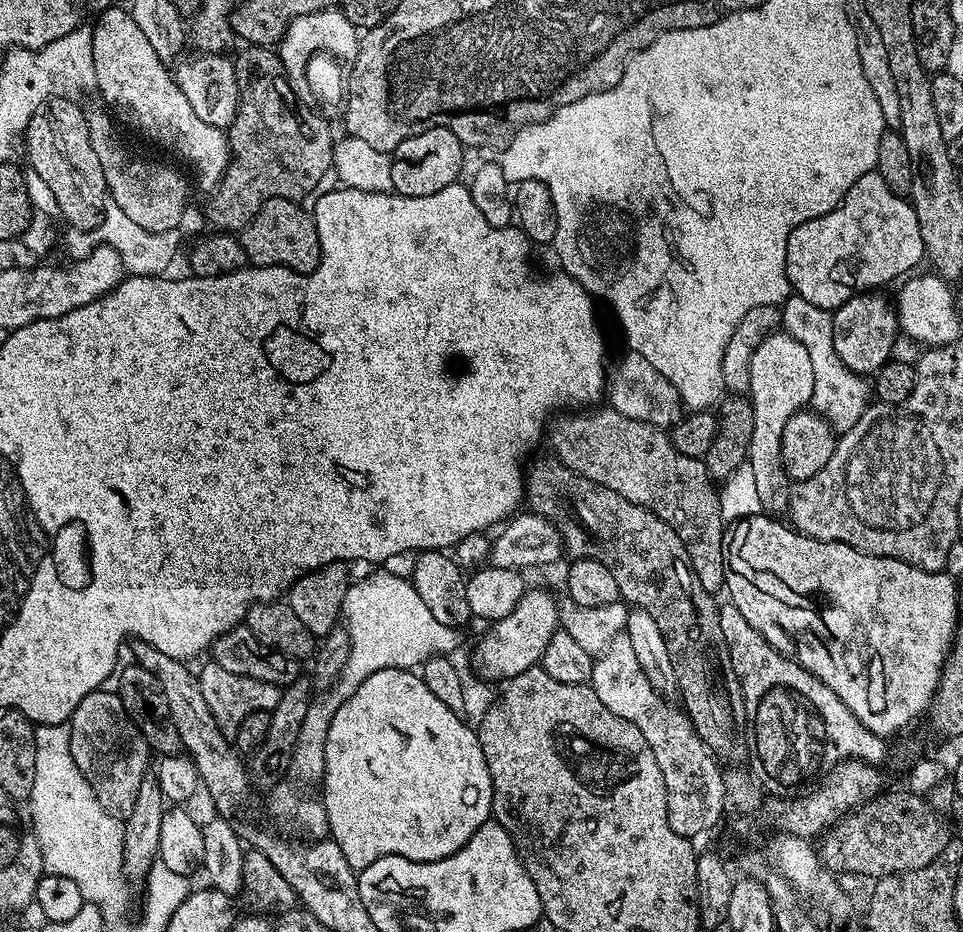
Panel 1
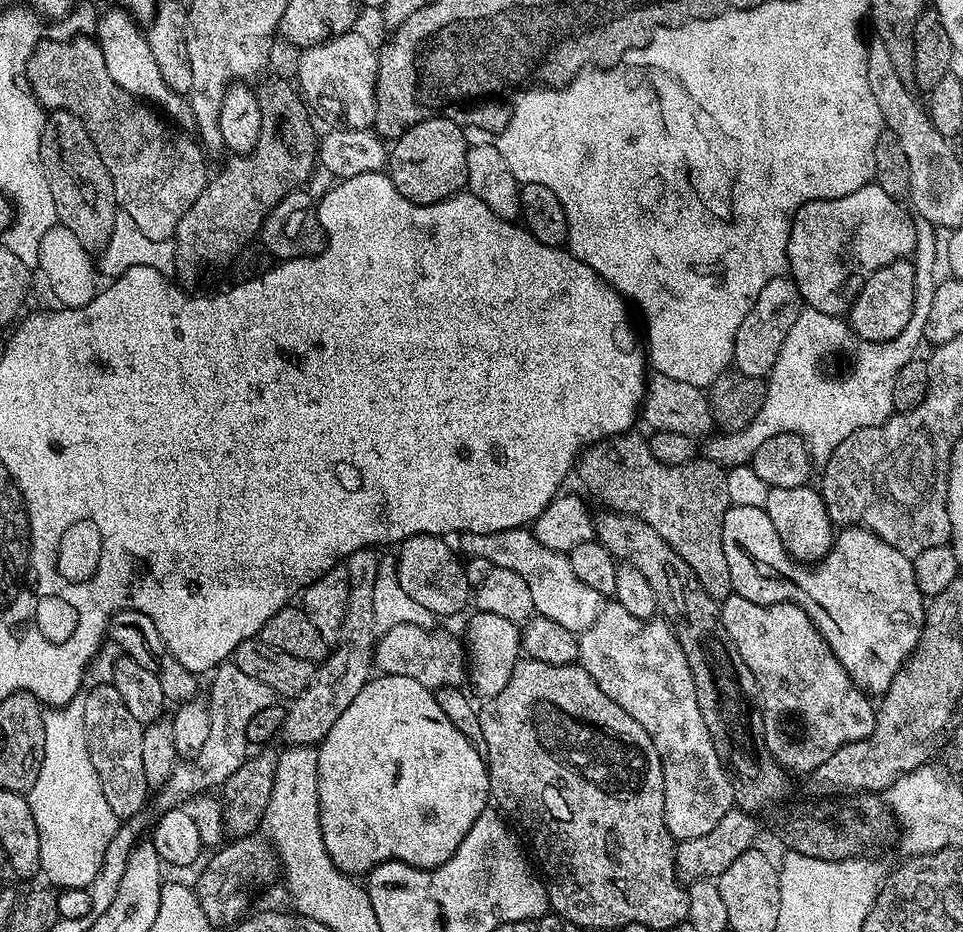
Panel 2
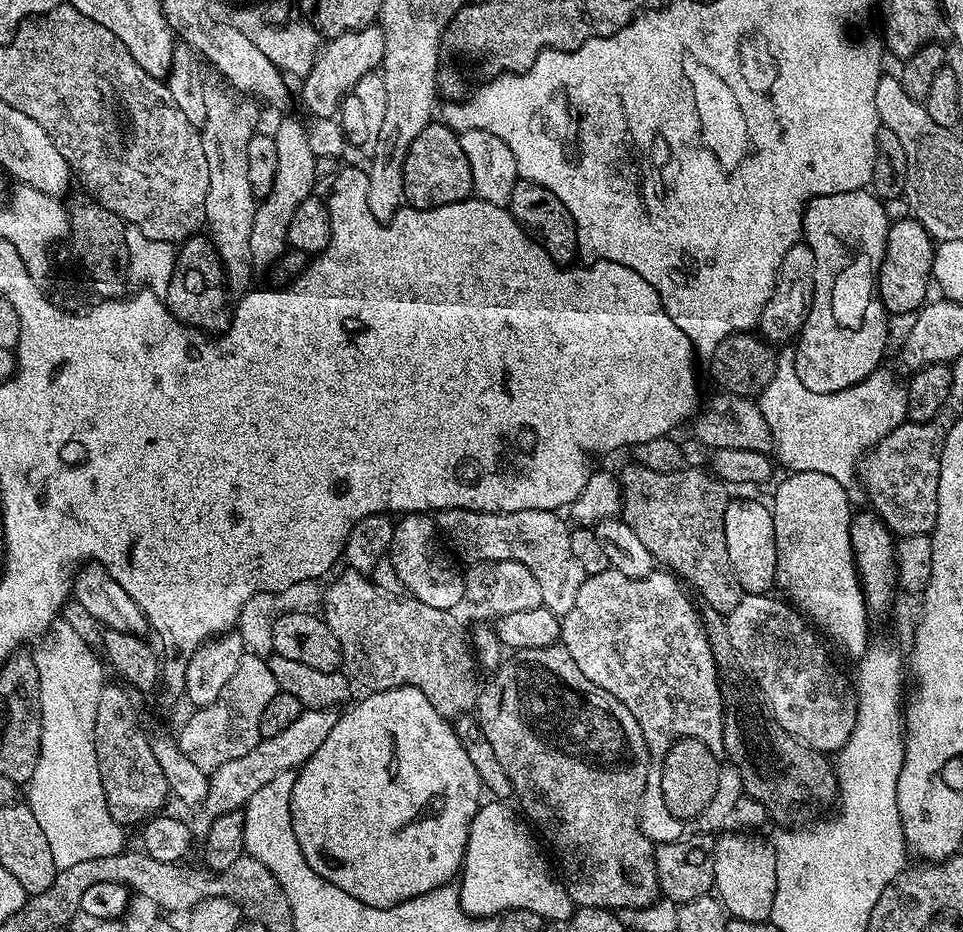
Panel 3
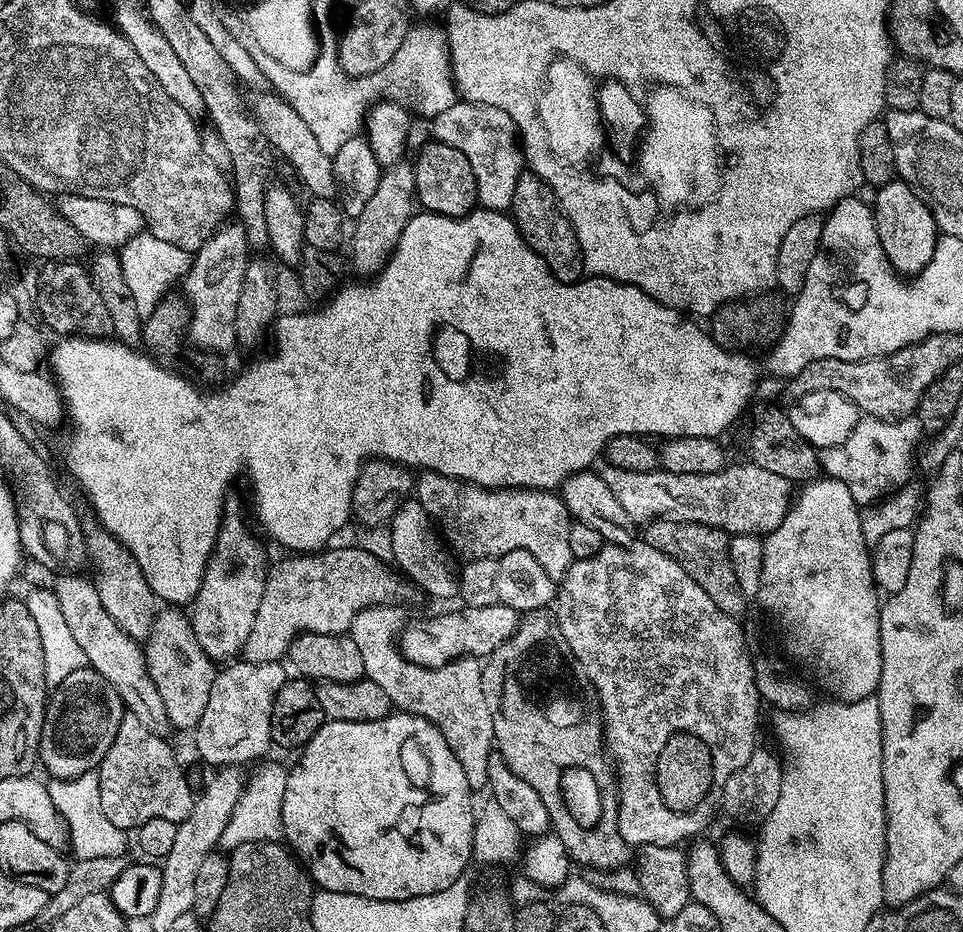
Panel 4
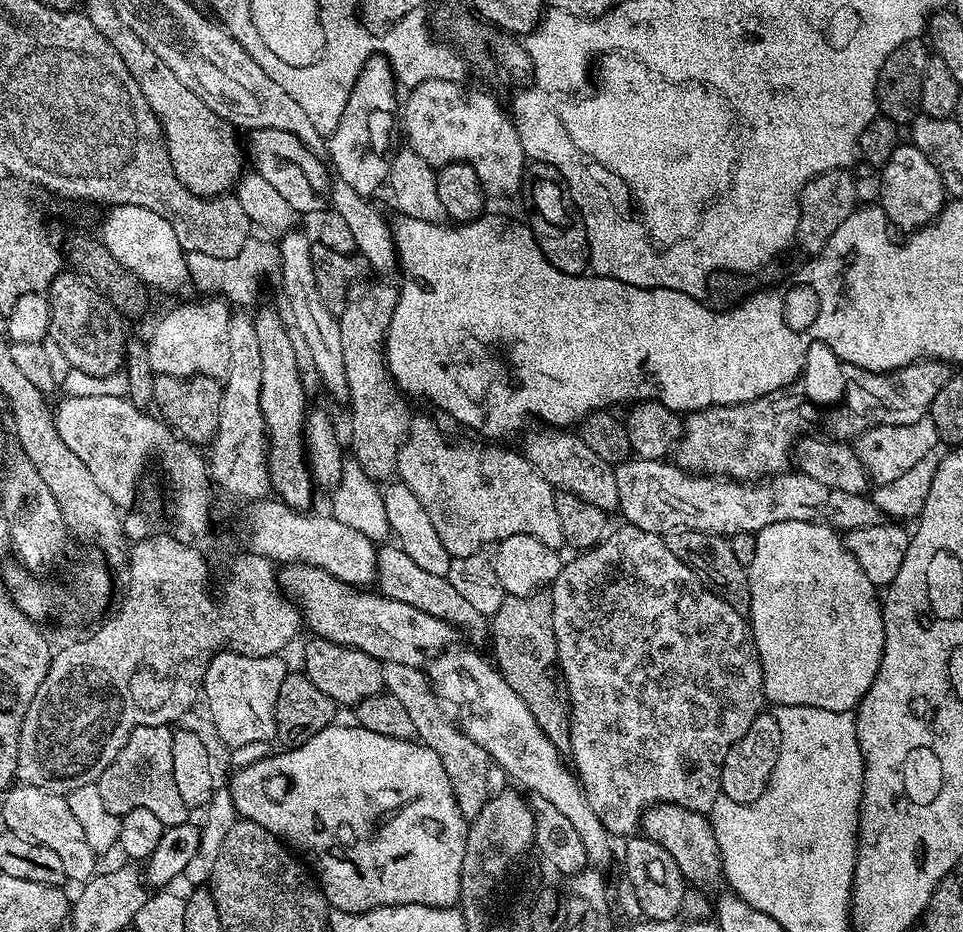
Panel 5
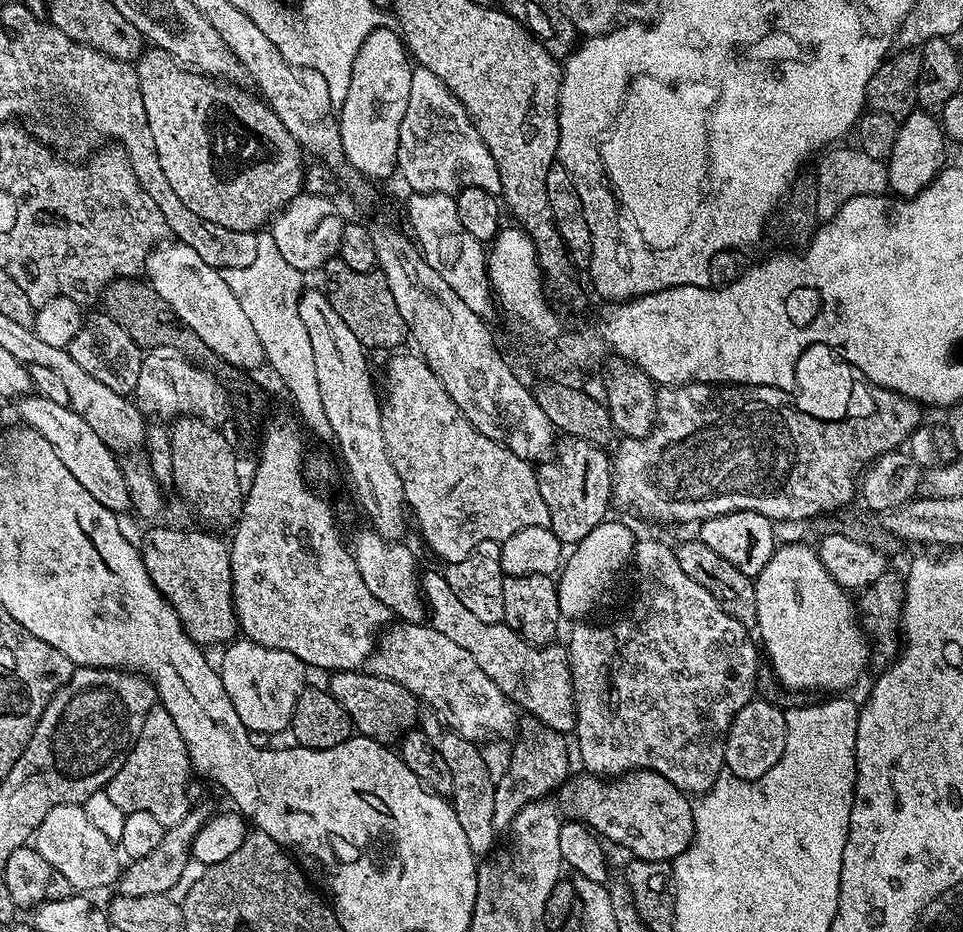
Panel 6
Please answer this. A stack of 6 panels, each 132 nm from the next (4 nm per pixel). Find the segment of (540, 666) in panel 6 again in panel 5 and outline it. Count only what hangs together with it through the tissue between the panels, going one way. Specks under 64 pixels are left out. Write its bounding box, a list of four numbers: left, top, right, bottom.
[375,543,490,644]

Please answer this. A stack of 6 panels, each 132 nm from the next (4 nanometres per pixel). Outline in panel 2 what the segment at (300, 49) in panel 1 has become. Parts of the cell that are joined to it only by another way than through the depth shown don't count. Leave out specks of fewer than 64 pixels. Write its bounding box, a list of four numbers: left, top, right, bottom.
[299,30,379,130]

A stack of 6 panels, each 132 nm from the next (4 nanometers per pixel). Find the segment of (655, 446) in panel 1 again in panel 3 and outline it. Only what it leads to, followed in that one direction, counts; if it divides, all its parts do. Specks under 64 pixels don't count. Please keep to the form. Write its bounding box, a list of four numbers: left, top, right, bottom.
[618,462,746,614]

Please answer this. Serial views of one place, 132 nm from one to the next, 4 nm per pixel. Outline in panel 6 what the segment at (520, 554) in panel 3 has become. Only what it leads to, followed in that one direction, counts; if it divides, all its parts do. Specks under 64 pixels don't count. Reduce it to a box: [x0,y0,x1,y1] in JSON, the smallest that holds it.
[382,354,550,562]

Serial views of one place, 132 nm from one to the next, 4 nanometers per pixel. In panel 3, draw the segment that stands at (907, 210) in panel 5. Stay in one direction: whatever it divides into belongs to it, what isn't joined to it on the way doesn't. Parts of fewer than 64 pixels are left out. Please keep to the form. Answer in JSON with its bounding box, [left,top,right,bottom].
[878,218,937,317]

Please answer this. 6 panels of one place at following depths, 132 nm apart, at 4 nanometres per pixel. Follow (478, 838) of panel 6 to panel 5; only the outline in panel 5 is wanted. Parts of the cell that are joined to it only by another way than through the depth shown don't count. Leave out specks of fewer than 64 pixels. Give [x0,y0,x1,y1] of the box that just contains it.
[380,664,490,822]

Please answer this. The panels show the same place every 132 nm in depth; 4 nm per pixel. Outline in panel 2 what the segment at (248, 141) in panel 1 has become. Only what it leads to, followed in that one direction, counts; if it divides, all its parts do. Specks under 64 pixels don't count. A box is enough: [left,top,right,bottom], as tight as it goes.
[174,80,318,286]

